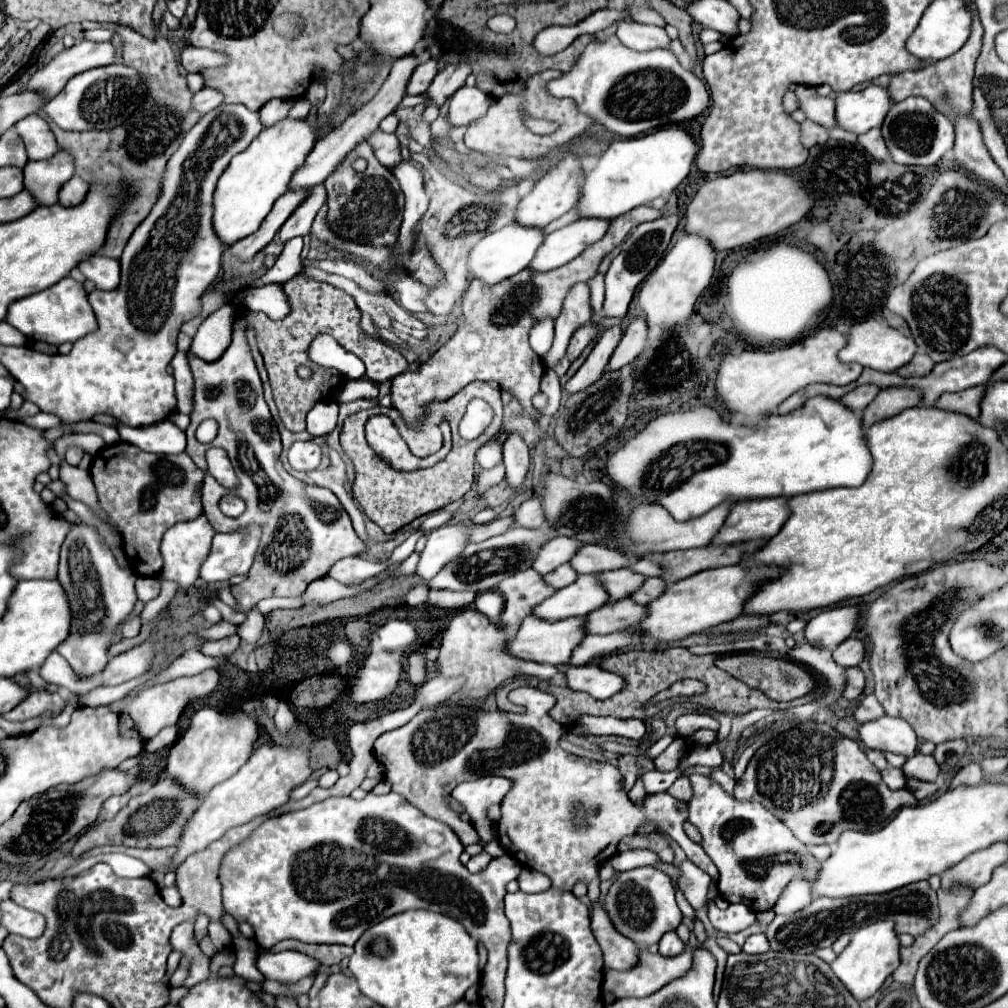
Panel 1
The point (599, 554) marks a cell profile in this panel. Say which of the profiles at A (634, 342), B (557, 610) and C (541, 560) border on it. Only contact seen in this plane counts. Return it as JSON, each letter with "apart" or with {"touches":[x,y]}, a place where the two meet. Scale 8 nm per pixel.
{"A":"apart","B":{"touches":[587,573]},"C":{"touches":[575,553]}}

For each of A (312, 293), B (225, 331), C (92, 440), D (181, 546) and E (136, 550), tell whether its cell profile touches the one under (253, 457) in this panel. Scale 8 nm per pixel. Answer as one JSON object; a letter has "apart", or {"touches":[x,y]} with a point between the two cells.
{"A":{"touches":[266,312]},"B":{"touches":[229,343]},"C":"apart","D":{"touches":[209,522]},"E":{"touches":[202,480]}}

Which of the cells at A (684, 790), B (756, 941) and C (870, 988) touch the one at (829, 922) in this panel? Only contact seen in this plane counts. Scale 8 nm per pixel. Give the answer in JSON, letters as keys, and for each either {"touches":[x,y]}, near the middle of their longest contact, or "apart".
{"A":"apart","B":{"touches":[767,940]},"C":{"touches":[874,922]}}

